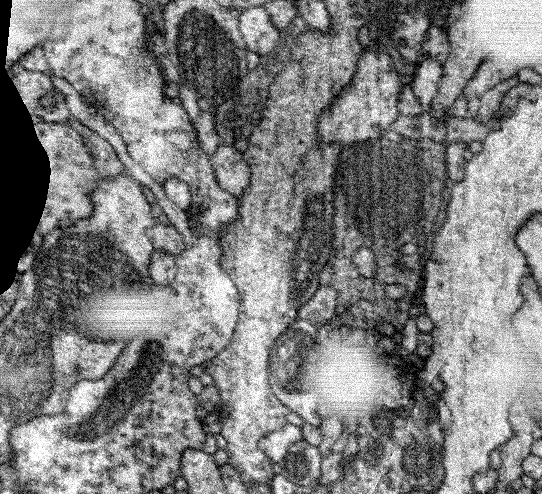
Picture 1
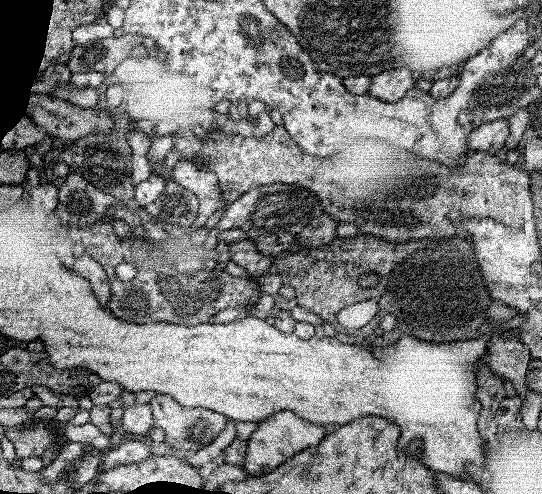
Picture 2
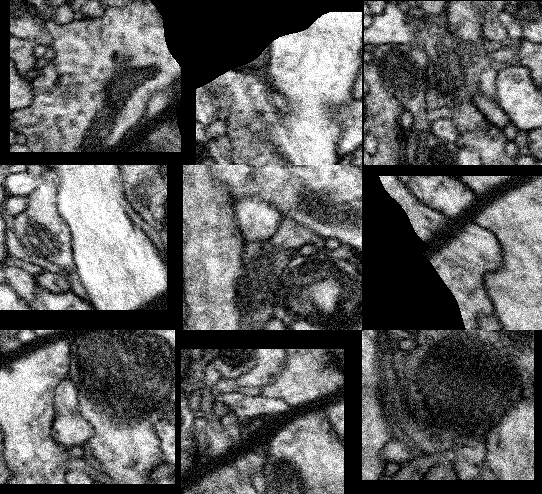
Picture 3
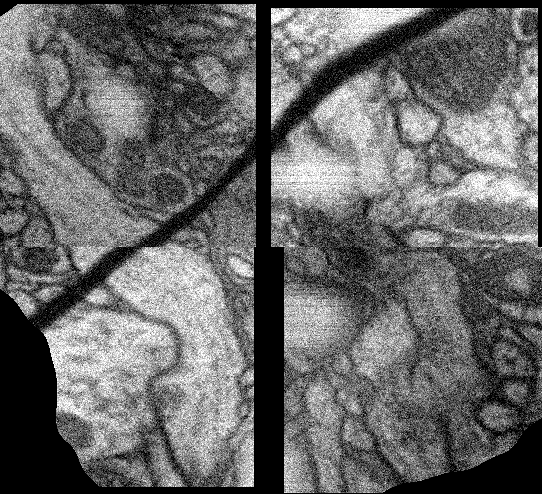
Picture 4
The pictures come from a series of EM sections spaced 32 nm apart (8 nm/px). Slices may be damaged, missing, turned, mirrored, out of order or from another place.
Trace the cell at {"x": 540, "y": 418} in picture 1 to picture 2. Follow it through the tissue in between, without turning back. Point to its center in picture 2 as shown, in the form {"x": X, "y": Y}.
{"x": 189, "y": 428}

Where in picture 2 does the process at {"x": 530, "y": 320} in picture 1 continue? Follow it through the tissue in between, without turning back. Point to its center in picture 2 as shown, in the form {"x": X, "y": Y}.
{"x": 284, "y": 436}

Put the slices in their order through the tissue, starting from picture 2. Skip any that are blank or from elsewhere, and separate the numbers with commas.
2, 4, 3, 1

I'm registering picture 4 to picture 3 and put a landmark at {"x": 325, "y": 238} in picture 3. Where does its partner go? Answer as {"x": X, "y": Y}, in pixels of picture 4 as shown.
{"x": 491, "y": 242}

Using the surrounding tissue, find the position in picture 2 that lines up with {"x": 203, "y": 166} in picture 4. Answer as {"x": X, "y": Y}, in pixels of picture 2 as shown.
{"x": 219, "y": 249}

